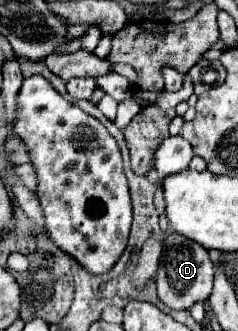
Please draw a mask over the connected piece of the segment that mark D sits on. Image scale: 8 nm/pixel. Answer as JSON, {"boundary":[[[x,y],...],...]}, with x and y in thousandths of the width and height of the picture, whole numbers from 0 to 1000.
{"boundary":[[[714,704],[689,728],[689,758],[655,825],[672,909],[731,940],[756,940],[756,934],[798,940],[815,915],[857,915],[882,897],[891,849],[899,849],[899,801],[874,776],[874,758],[824,728],[798,728],[748,704]]]}

